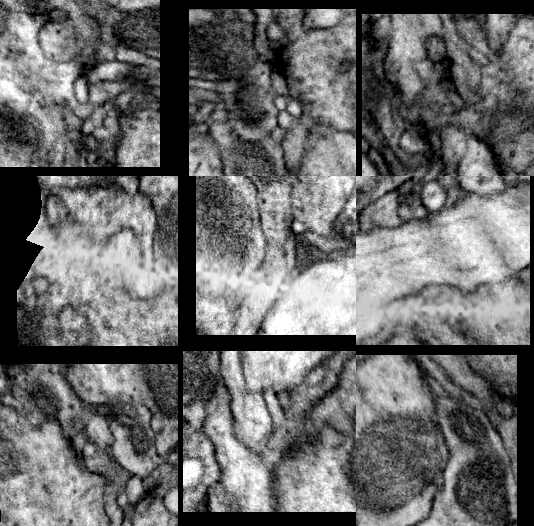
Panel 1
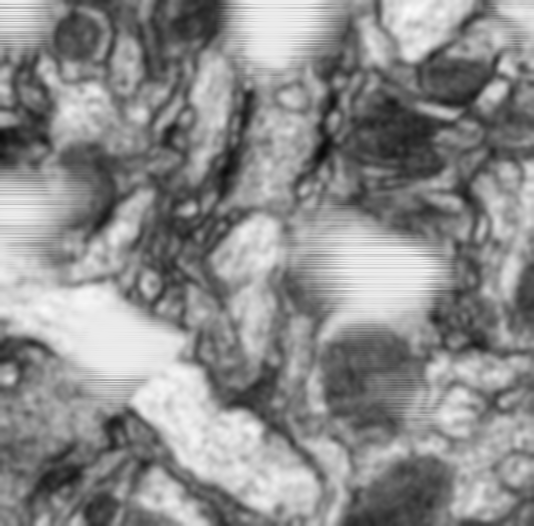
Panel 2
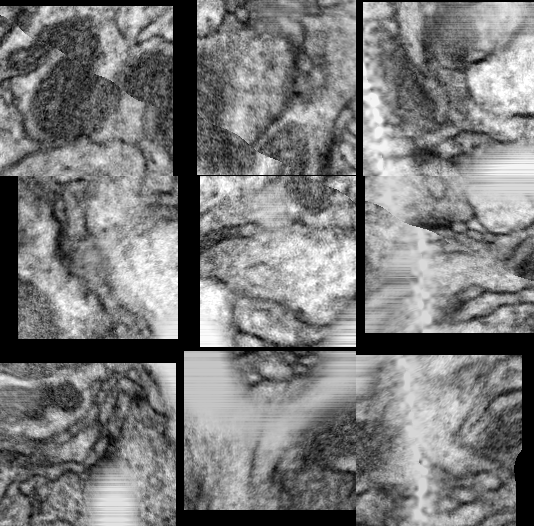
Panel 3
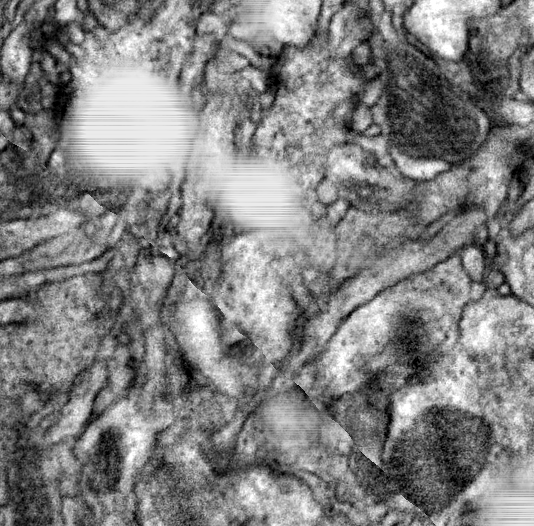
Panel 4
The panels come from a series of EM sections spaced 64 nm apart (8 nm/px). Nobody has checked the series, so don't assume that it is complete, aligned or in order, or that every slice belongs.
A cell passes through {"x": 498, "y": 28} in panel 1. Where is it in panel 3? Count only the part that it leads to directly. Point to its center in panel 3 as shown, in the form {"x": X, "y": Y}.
{"x": 512, "y": 374}

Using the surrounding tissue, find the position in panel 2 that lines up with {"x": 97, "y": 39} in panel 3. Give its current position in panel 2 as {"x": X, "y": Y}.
{"x": 431, "y": 455}

